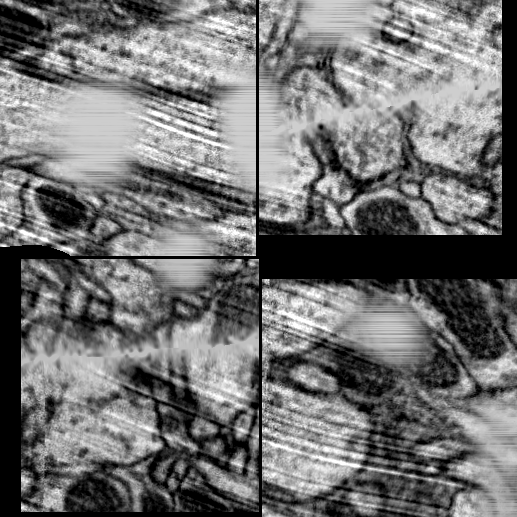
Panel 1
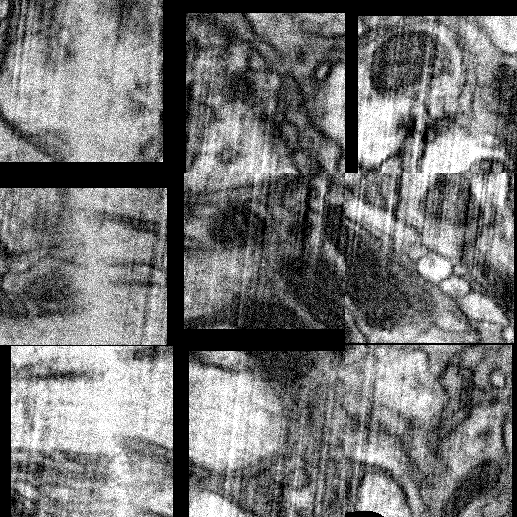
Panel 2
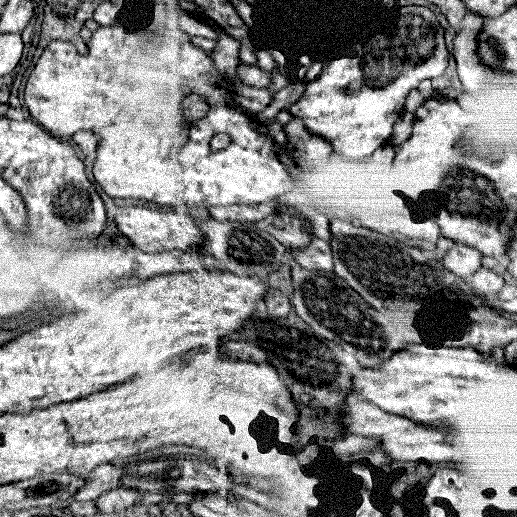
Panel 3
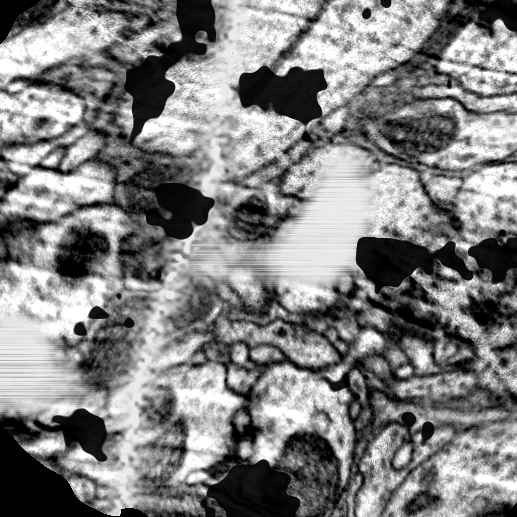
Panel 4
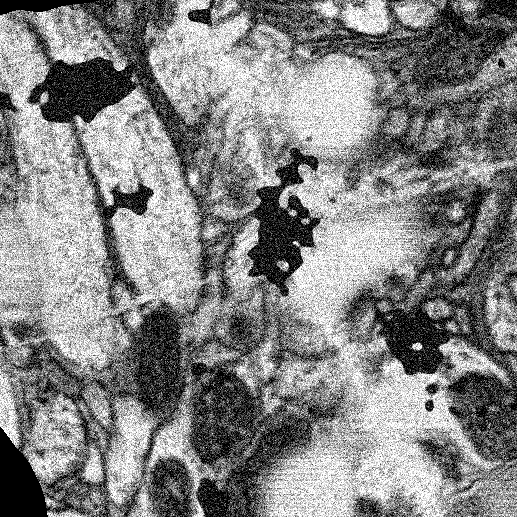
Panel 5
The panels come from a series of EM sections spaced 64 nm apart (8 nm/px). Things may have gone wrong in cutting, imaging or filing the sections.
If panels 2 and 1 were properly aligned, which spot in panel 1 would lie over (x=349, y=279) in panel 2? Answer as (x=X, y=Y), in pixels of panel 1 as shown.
(x=456, y=319)

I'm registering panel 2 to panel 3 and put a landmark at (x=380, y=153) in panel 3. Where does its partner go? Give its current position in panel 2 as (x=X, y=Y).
(x=390, y=165)

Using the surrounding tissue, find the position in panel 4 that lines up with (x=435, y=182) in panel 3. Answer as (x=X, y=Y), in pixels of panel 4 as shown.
(x=179, y=401)

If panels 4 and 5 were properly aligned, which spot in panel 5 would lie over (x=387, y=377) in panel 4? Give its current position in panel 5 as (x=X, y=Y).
(x=446, y=276)

